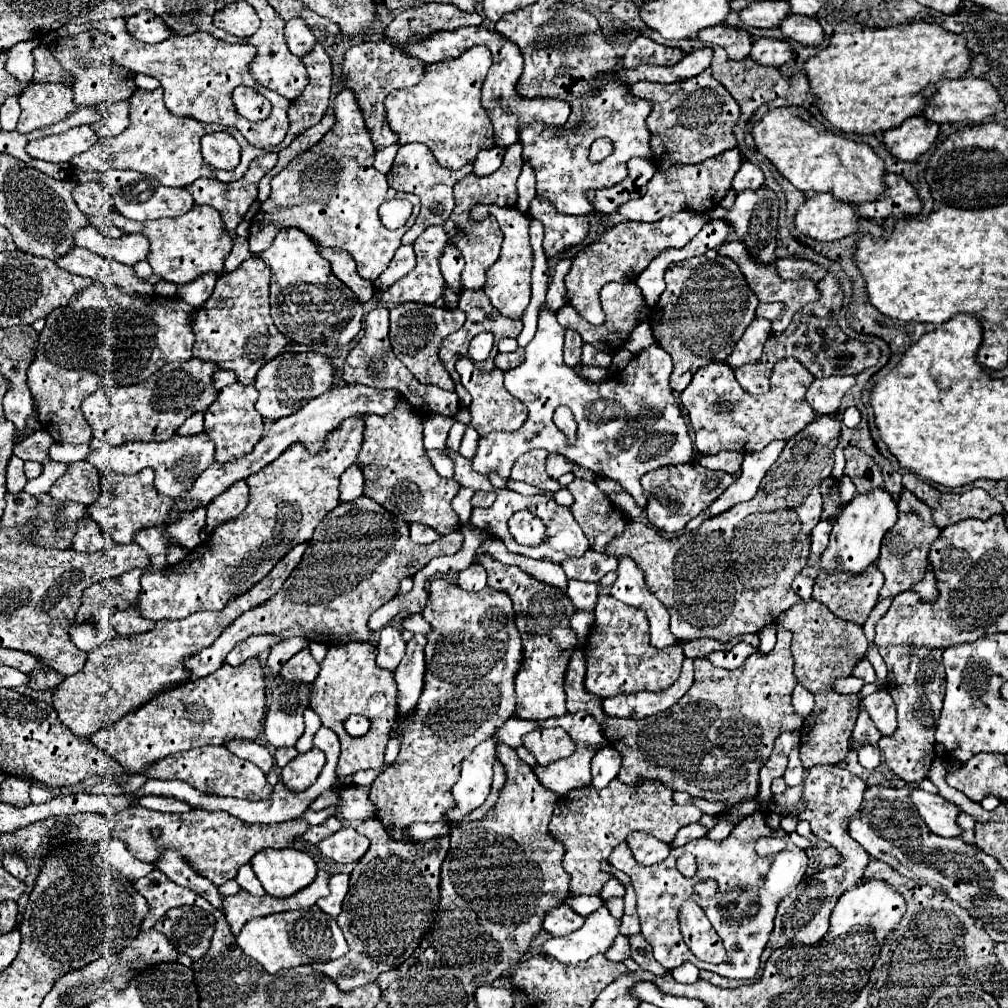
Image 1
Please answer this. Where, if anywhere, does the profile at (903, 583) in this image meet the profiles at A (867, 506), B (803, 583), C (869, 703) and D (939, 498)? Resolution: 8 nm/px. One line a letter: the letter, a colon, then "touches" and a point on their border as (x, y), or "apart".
A: touches (888, 529)
B: apart
C: apart
D: touches (926, 504)

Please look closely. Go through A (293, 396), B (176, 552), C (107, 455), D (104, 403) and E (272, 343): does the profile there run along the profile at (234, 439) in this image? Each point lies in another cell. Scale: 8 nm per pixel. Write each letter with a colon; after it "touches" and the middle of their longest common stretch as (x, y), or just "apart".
A: touches (256, 401)
B: apart
C: touches (212, 444)
D: touches (212, 403)
E: touches (244, 383)

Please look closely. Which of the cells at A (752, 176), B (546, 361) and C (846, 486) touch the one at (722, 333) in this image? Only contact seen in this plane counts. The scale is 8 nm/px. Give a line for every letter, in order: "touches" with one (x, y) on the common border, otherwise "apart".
A: apart
B: touches (672, 362)
C: apart

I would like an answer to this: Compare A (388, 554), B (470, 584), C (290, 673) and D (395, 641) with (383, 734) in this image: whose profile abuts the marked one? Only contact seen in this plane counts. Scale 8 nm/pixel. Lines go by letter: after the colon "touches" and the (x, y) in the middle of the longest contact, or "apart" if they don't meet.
A: touches (351, 642)
B: apart
C: touches (317, 673)
D: touches (376, 661)

